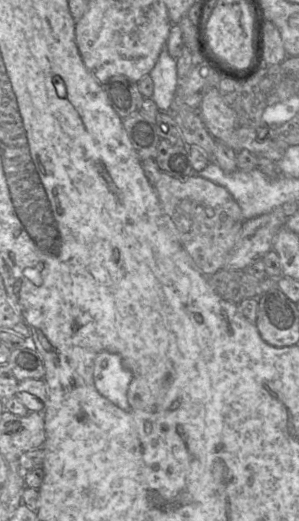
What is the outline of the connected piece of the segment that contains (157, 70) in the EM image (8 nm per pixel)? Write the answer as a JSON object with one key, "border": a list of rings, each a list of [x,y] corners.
{"border":[[[166,47],[161,51],[159,58],[149,73],[154,85],[152,100],[161,112],[172,114],[172,103],[179,84],[177,63]]]}

